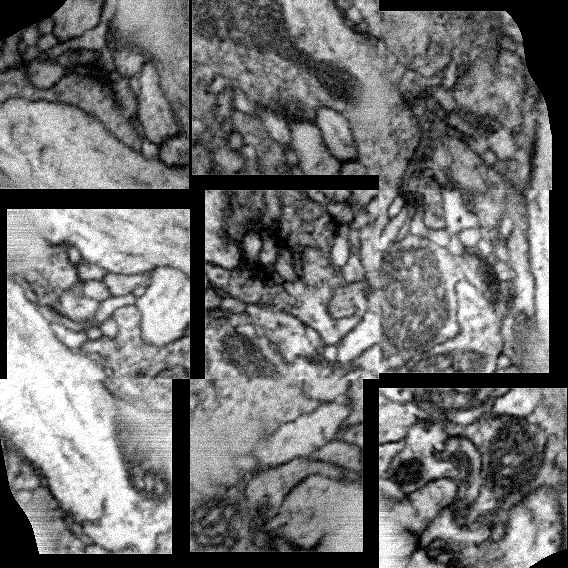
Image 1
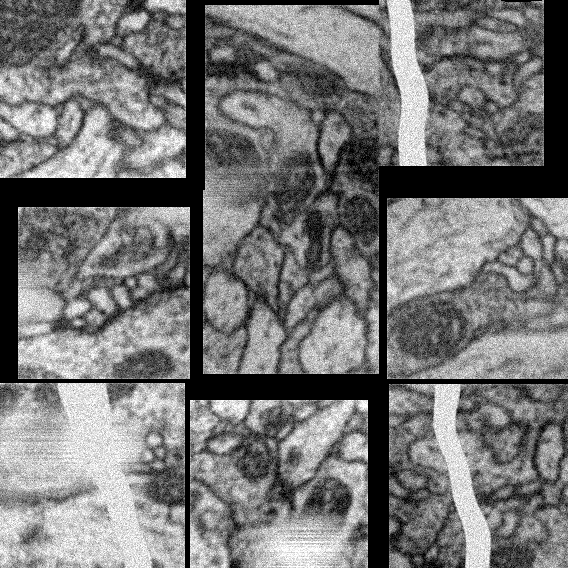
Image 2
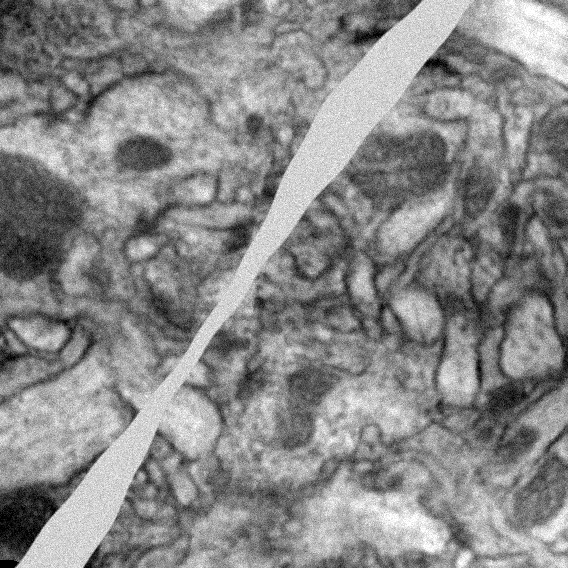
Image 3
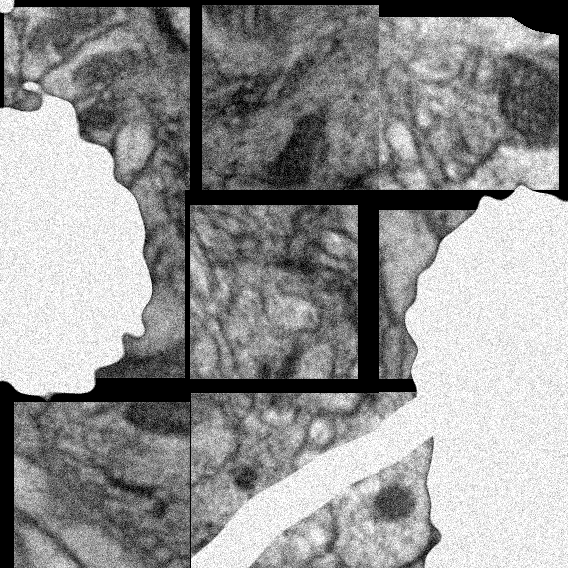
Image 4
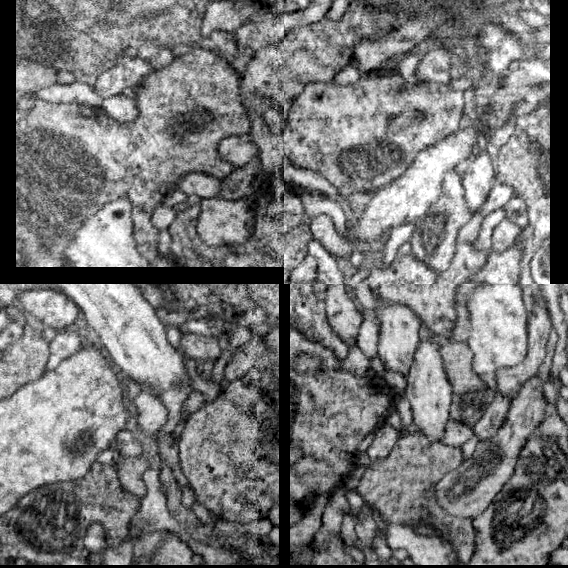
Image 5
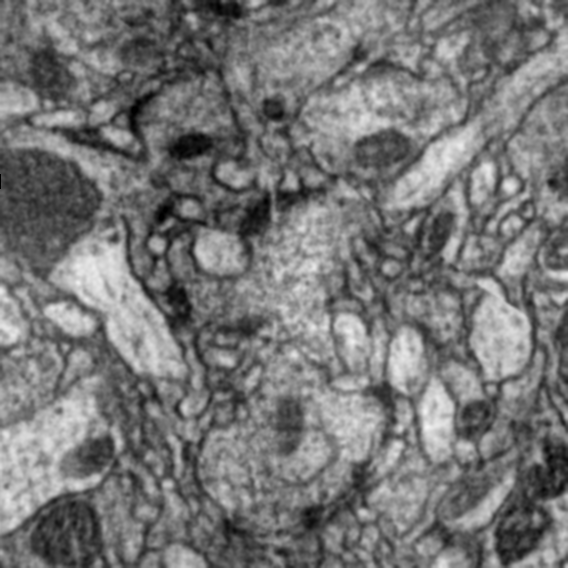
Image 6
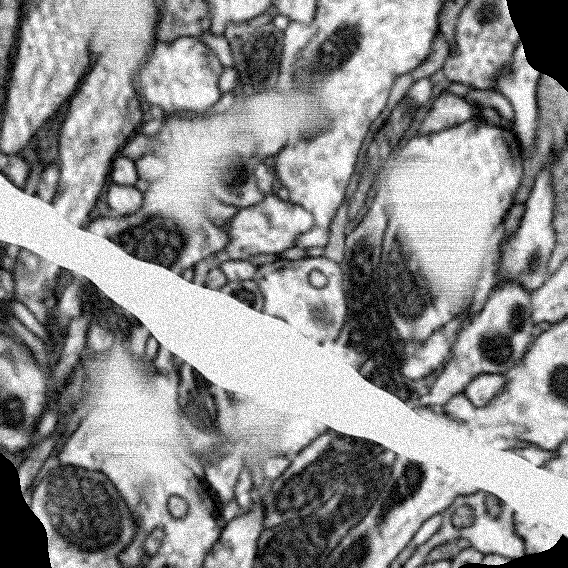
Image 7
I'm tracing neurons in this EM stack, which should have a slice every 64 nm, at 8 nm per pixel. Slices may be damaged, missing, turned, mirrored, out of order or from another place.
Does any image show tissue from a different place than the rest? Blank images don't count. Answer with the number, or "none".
7

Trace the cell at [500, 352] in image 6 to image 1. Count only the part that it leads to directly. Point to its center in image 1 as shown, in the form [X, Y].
[314, 509]

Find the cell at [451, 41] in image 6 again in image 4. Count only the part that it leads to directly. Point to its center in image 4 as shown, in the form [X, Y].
[86, 474]

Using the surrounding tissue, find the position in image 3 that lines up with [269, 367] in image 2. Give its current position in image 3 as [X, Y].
[469, 366]

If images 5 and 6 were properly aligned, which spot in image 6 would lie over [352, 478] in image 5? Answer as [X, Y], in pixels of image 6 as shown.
[358, 489]

